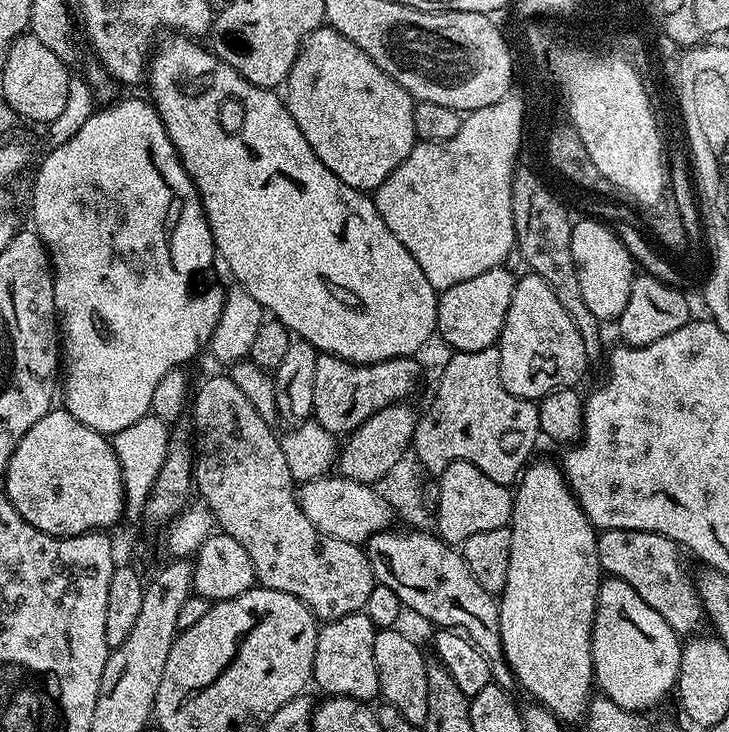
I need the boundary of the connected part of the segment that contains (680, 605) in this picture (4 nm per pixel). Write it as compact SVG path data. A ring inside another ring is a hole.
M606 528L597 535L596 545L601 573L634 586L642 602L658 610L677 636L688 638L699 633L696 631L700 627L705 627L704 604L700 601L696 581L693 573L688 573L687 566L680 561L682 552L673 540L657 532Z

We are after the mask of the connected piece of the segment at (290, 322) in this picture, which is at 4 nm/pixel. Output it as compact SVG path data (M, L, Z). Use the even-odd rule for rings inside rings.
M172 34L164 45L161 43L155 49L150 63L146 68L146 85L152 91L151 103L156 113L162 118L162 126L166 126L166 134L170 134L170 142L179 154L180 161L188 177L194 182L196 191L200 193L200 201L210 226L212 240L216 243L219 259L224 259L226 267L232 271L237 285L245 288L252 295L254 302L258 302L270 314L271 319L282 322L293 337L305 340L310 346L316 348L320 354L340 356L352 364L377 364L390 358L399 356L417 355L416 351L427 342L436 332L436 301L438 289L430 286L430 278L422 274L422 266L414 262L414 254L398 242L398 238L382 222L376 209L376 201L367 191L346 186L342 178L338 178L310 150L310 142L302 138L302 130L298 130L298 122L290 118L290 110L285 106L281 93L271 88L259 88L254 82L246 82L238 70L234 70L225 62L216 57L216 53L204 48L203 43L189 38L183 34Z

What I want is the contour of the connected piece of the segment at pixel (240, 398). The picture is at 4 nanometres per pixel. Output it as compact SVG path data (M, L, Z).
M231 375L208 376L197 388L195 385L190 400L190 414L191 410L195 491L204 507L212 513L219 531L234 538L234 542L238 542L238 546L250 554L257 581L265 588L294 594L294 598L302 601L320 622L337 620L351 612L361 611L366 598L370 598L370 590L377 584L367 551L359 544L342 542L330 534L322 534L322 530L318 530L314 522L302 514L298 488L280 445L281 437L278 432L276 436L266 417L258 414L254 402L242 394Z

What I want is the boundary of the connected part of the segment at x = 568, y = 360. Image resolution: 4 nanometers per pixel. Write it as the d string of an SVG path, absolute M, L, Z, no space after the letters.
M521 275L517 279L514 294L510 298L510 308L506 310L506 322L502 326L502 334L498 341L500 377L510 394L536 402L541 396L559 388L576 388L584 376L584 367L590 364L590 357L586 354L582 334L576 329L572 316L562 310L562 302L558 302L554 290L550 290L550 286L541 276L527 275Z

